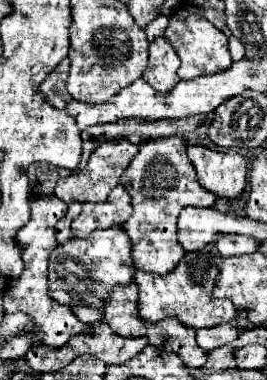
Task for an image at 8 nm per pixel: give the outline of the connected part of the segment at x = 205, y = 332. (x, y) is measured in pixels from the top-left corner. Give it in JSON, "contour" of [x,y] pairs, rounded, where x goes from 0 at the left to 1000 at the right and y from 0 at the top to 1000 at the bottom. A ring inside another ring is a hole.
{"contour":[[[884,816],[884,837],[876,847],[861,853],[824,853],[824,858],[801,858],[801,863],[757,863],[734,874],[734,895],[742,895],[742,911],[749,916],[772,916],[772,926],[816,916],[816,911],[839,911],[839,905],[861,905],[891,889],[891,863],[921,858],[921,821],[906,816]]]}

